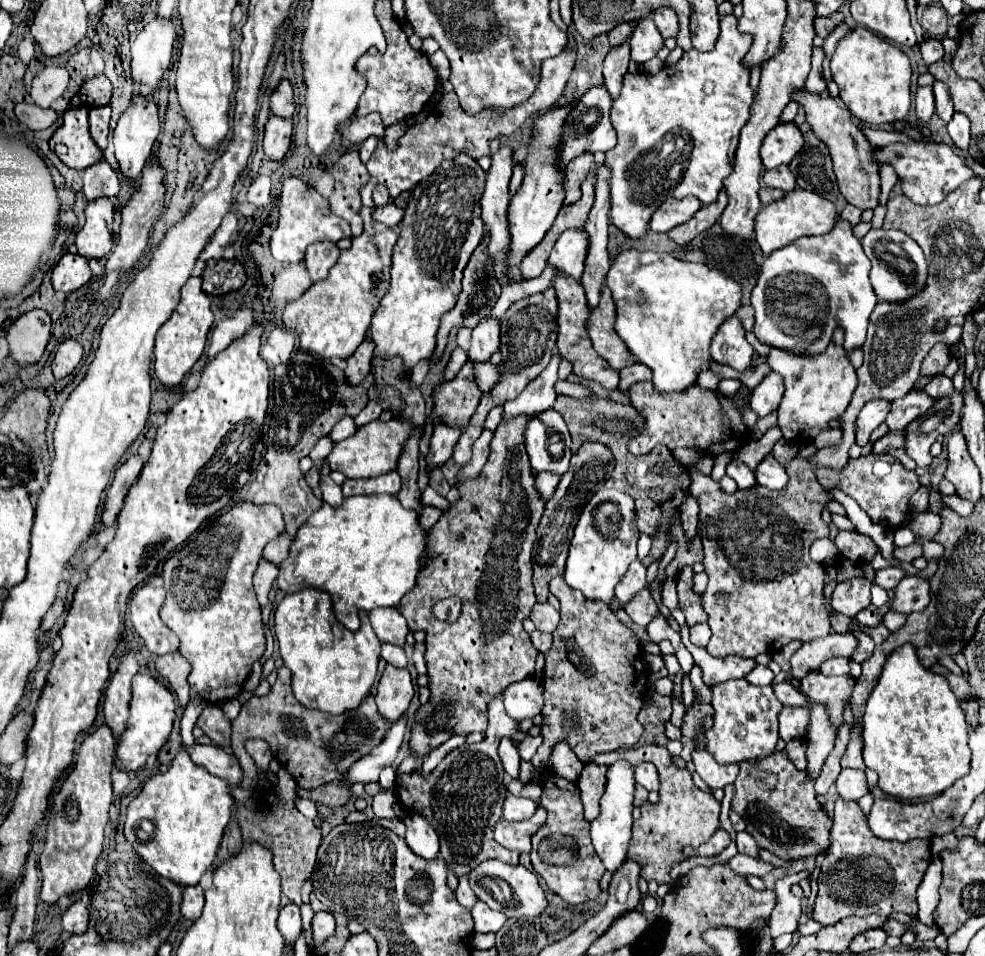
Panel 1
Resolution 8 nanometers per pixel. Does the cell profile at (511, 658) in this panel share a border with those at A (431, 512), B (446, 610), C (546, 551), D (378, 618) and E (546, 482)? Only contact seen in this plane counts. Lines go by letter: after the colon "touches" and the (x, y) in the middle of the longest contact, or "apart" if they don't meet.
A: touches (436, 522)
B: touches (443, 599)
C: touches (532, 552)
D: touches (404, 618)
E: touches (537, 491)

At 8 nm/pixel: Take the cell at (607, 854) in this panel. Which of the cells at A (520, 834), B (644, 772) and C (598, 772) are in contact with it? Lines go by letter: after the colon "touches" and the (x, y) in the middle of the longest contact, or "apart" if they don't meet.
A: apart
B: touches (634, 774)
C: touches (601, 795)

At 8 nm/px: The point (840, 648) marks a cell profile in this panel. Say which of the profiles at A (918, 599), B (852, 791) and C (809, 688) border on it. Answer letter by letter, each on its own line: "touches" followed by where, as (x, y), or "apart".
A: apart
B: apart
C: touches (809, 672)

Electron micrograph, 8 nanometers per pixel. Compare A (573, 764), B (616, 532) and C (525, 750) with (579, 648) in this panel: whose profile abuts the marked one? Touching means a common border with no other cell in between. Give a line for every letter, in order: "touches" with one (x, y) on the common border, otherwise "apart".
A: touches (571, 750)
B: touches (582, 592)
C: touches (538, 748)

